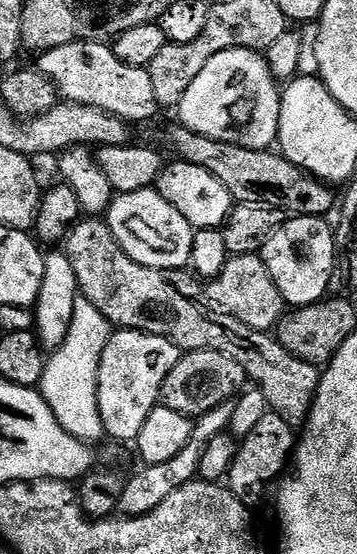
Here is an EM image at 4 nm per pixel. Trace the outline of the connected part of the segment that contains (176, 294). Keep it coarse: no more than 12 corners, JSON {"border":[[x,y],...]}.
{"border":[[108,221],[62,242],[79,295],[117,329],[234,358],[293,426],[321,369],[225,315],[205,285],[142,266]]}

